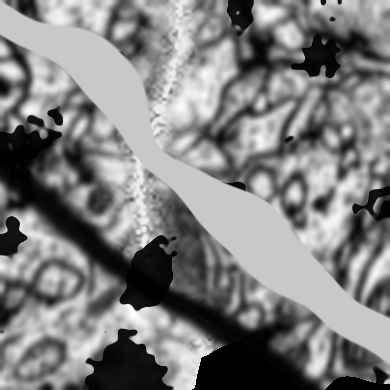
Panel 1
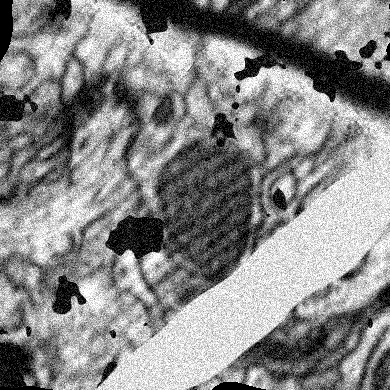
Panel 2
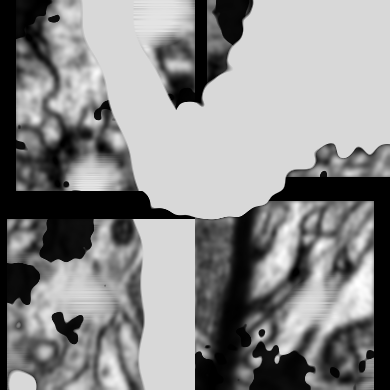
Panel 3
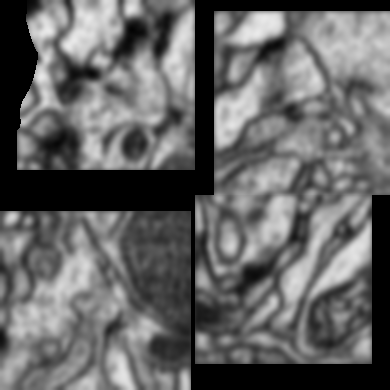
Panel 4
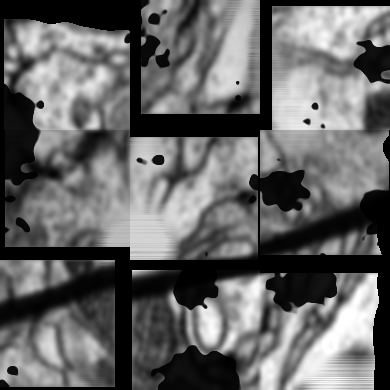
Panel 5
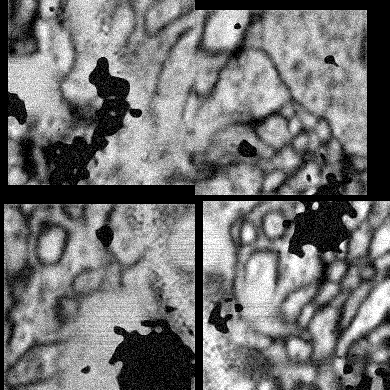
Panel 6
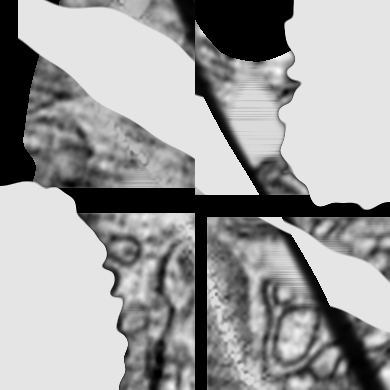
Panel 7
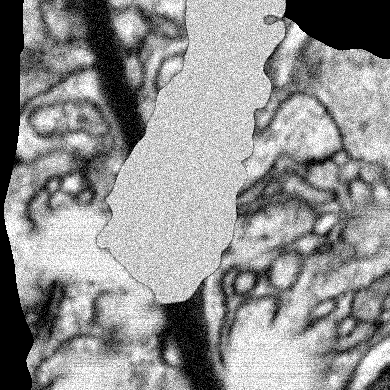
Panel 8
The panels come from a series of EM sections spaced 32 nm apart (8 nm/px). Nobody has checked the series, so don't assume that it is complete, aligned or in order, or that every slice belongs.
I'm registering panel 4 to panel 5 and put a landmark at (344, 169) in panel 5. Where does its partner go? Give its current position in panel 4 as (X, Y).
(388, 91)

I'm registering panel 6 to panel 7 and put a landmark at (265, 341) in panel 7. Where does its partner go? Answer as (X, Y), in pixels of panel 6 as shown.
(235, 283)

